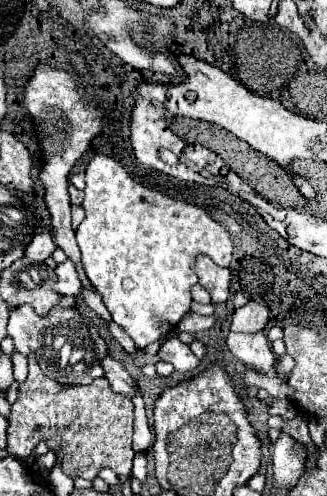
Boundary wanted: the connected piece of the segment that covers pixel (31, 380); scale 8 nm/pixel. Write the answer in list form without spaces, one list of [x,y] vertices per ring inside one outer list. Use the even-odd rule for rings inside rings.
[[[28,356],[30,372],[26,382],[20,384],[20,396],[12,404],[12,412],[8,416],[8,450],[18,458],[32,456],[32,450],[38,442],[46,442],[52,452],[62,452],[62,470],[70,478],[86,478],[94,480],[102,468],[114,470],[118,476],[128,476],[132,472],[132,422],[134,422],[134,404],[132,400],[116,394],[106,378],[98,378],[88,386],[64,386],[56,380],[50,380],[42,374],[34,356]]]

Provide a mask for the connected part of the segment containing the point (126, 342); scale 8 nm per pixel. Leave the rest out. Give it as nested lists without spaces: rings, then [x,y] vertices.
[[[112,322],[108,328],[110,328],[110,334],[116,338],[116,342],[118,342],[128,354],[136,354],[136,352],[138,352],[138,346],[134,346],[134,342],[126,336],[126,332],[120,332],[120,328],[116,328],[114,322]]]

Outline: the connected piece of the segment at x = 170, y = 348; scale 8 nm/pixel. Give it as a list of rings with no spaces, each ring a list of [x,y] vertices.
[[[178,336],[168,338],[166,344],[160,348],[158,356],[160,356],[160,360],[170,362],[178,372],[192,372],[200,364],[200,360],[194,356],[194,352],[186,344],[182,344]]]

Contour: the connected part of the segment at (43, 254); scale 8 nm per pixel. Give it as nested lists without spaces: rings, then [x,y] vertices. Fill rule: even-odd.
[[[44,230],[40,234],[34,234],[34,238],[30,240],[30,244],[24,250],[24,256],[30,258],[32,262],[44,262],[52,252],[54,252],[54,240],[52,240],[52,232]]]

